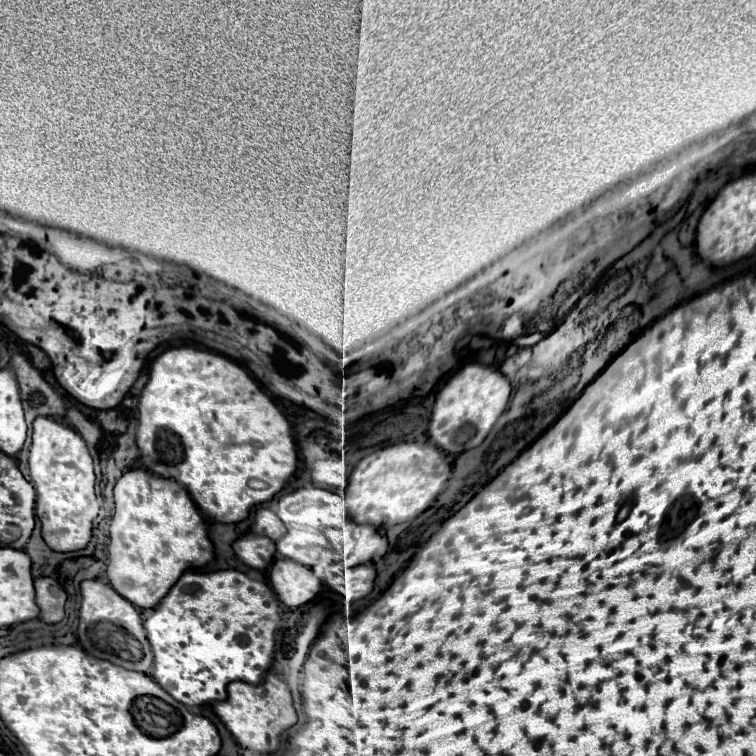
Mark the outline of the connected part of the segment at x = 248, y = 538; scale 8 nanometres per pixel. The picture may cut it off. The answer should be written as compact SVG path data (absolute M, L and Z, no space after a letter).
M259 534L241 536L233 544L233 550L239 560L243 560L247 566L257 568L257 570L265 570L275 560L275 554L277 554L275 542L267 536L259 536Z

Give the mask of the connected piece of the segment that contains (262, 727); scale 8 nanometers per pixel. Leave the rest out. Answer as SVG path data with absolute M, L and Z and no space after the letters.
M269 670L261 684L231 682L227 686L227 700L215 704L215 714L223 720L235 740L255 752L275 752L279 748L279 736L283 730L297 722L297 714L291 700L291 690L281 674Z

